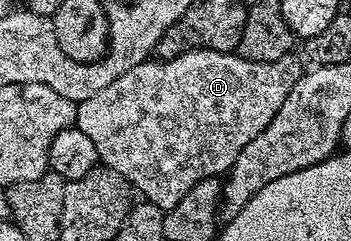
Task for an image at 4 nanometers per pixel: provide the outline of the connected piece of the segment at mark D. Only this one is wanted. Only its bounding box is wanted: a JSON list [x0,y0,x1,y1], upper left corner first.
[74,48,297,210]

